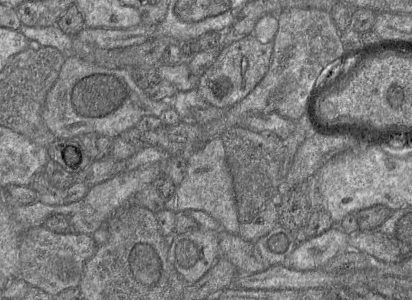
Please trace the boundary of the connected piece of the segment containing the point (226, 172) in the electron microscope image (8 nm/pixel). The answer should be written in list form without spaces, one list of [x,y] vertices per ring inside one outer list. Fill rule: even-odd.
[[[221,135],[203,144],[187,159],[186,174],[176,192],[165,202],[165,208],[175,213],[202,210],[217,220],[221,229],[238,234],[240,221],[235,198],[234,180],[229,169],[226,149]]]

